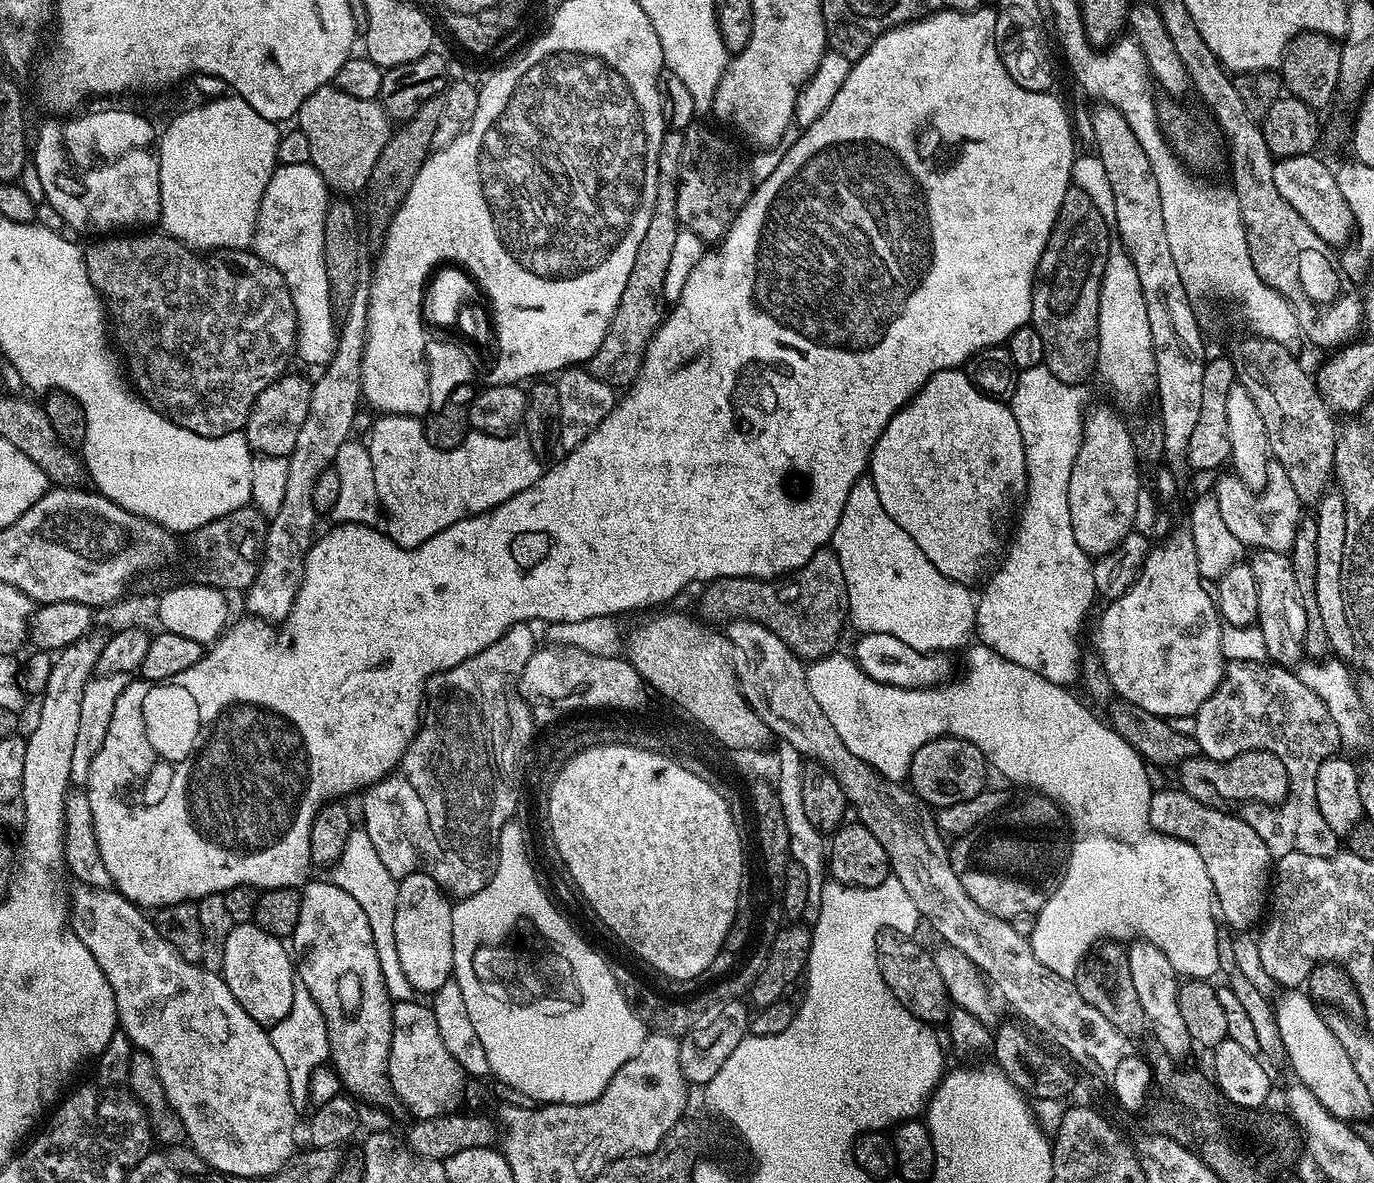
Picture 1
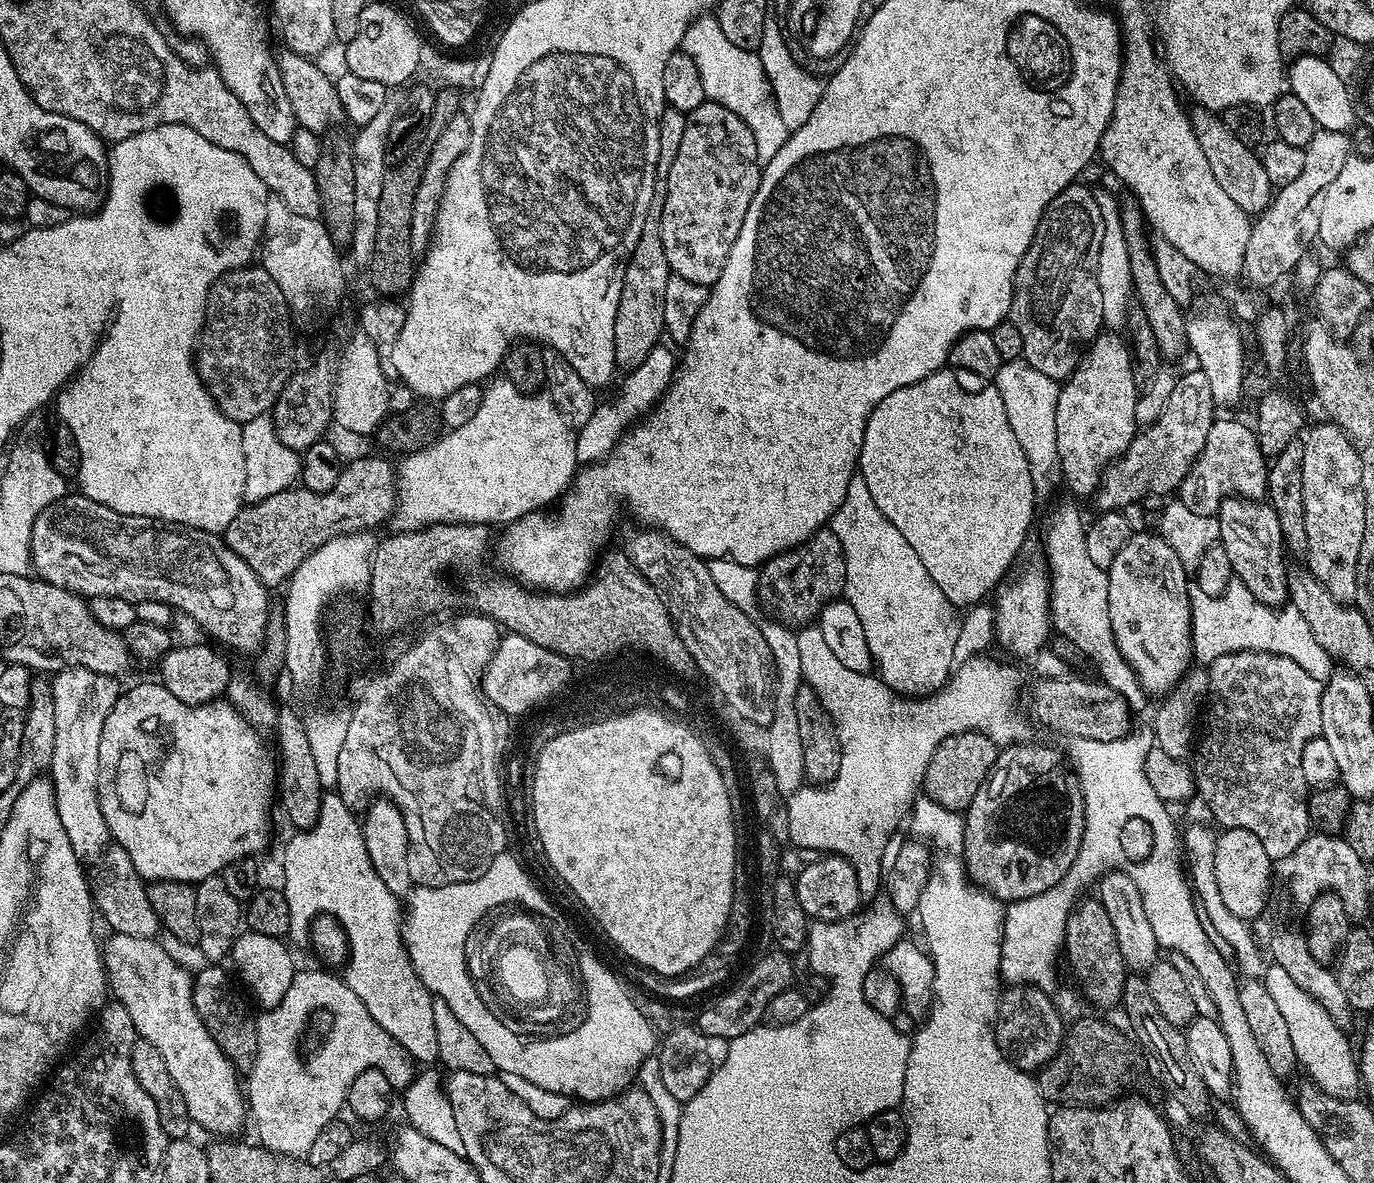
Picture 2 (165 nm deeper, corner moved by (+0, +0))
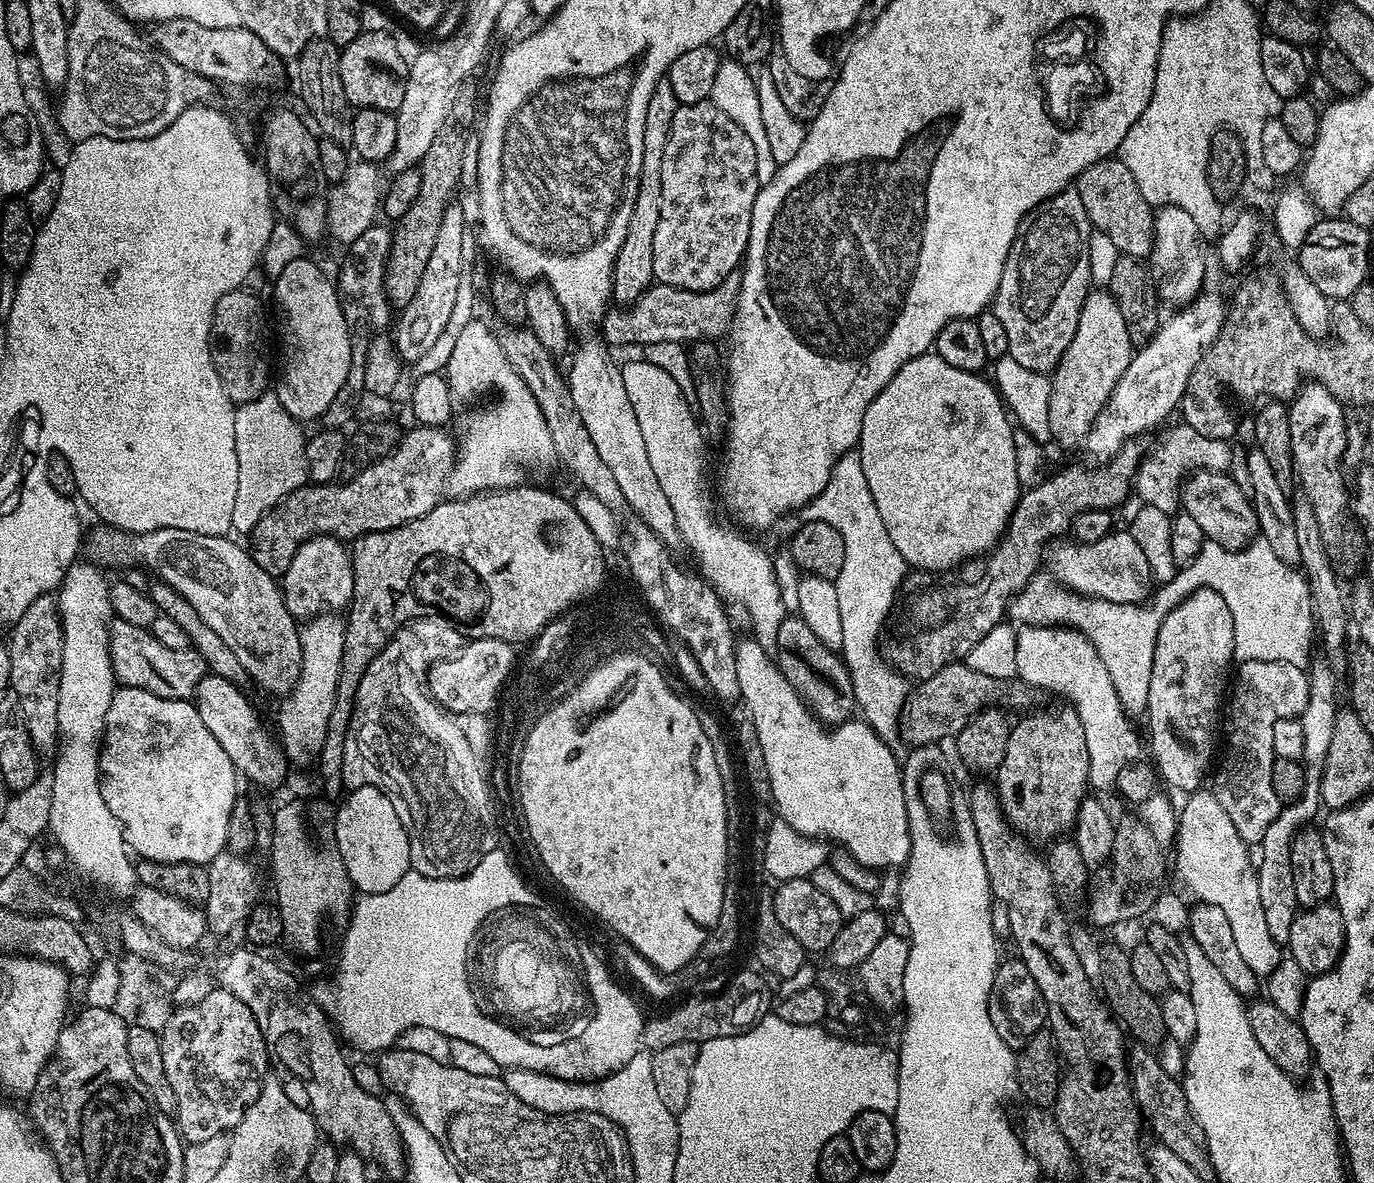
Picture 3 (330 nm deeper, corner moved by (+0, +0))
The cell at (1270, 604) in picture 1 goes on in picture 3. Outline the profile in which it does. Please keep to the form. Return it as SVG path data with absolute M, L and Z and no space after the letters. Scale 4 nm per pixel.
M1194 471L1183 483L1180 493L1183 511L1201 526L1205 537L1227 548L1244 548L1257 539L1259 522L1248 494L1243 493L1227 471Z

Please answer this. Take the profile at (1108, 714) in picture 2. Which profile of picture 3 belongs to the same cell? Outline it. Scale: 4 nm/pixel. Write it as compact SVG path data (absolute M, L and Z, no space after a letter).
M965 661L948 663L937 674L919 681L909 693L901 719L901 735L907 745L932 746L941 743L944 738L954 738L977 713L989 706L1008 706L1017 712L1031 709L1034 695L1033 688L1025 682L987 677L978 670L970 669Z

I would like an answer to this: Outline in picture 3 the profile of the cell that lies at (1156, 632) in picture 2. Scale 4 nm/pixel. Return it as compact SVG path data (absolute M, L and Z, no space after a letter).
M1114 530L1093 544L1078 544L1075 539L1061 538L1048 545L1046 568L1064 588L1114 603L1143 604L1154 588L1146 556L1128 530Z

